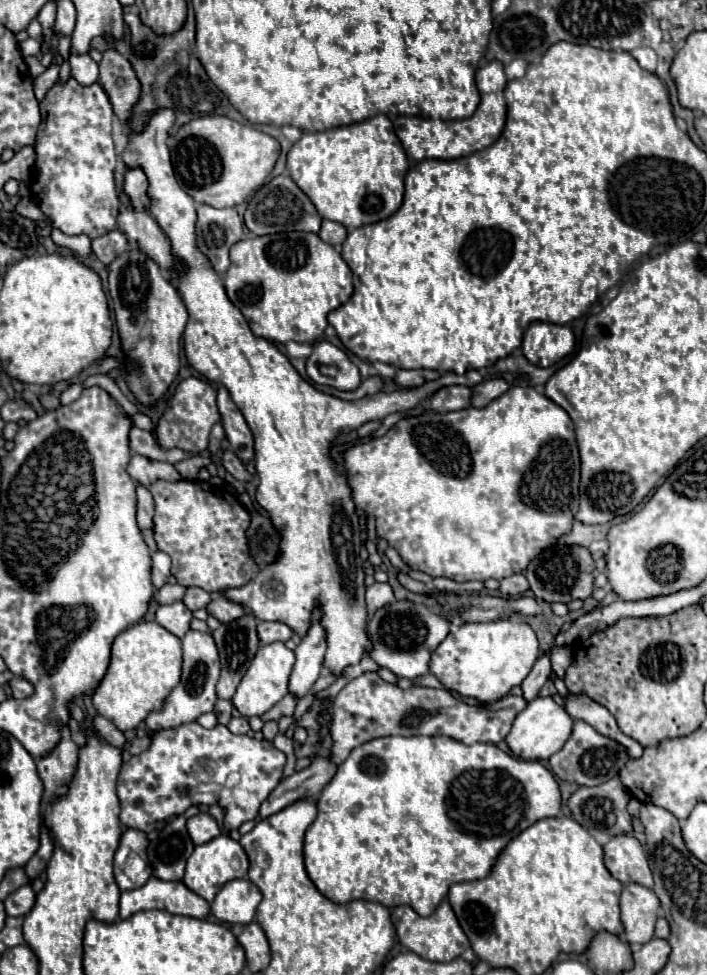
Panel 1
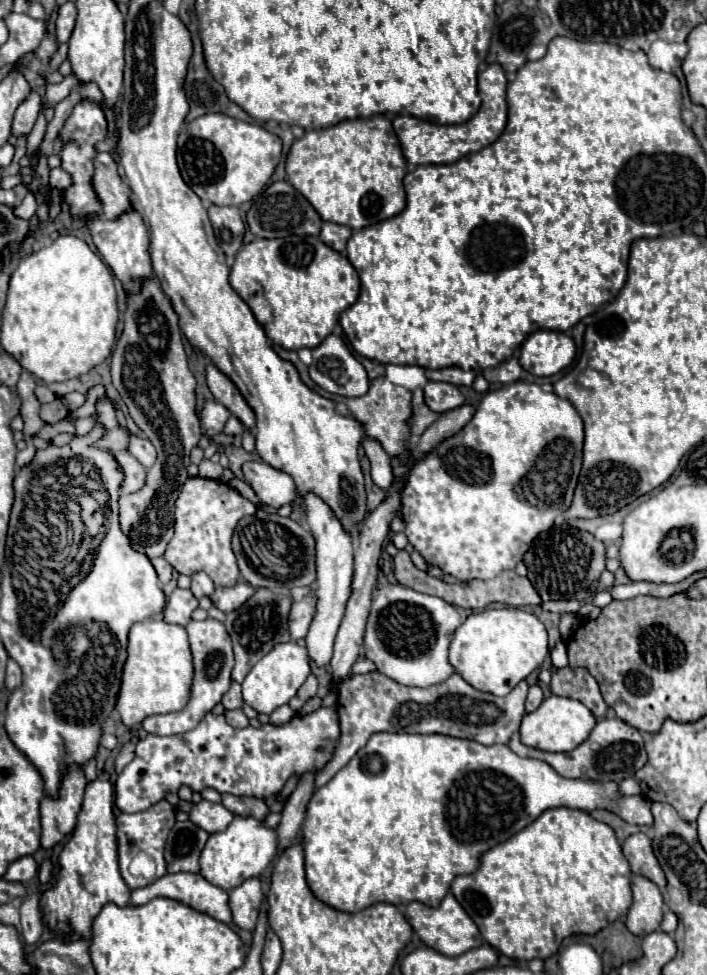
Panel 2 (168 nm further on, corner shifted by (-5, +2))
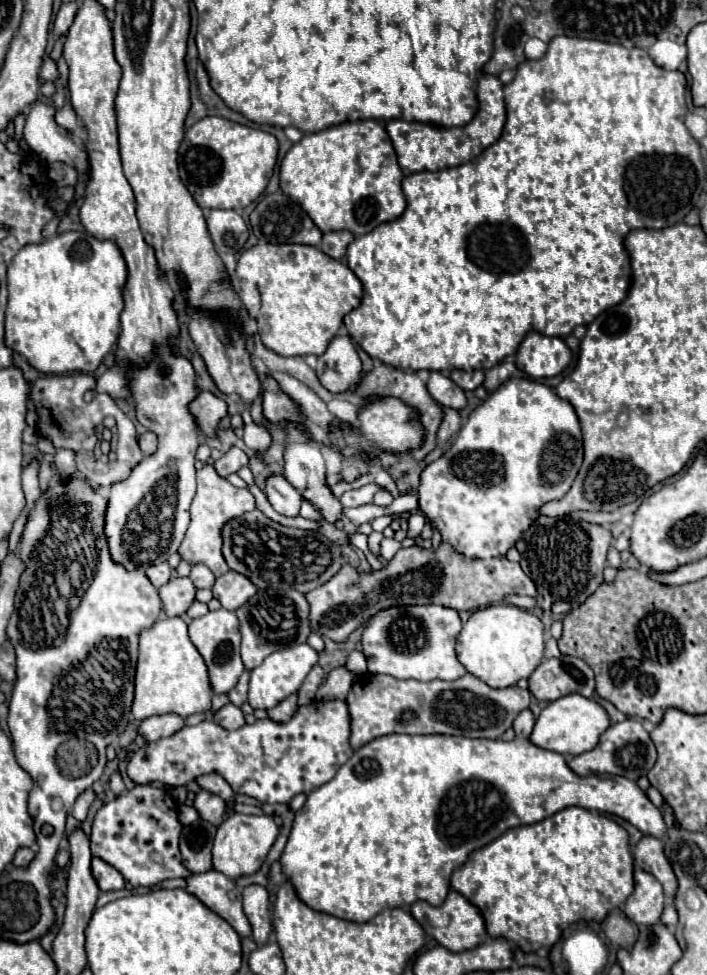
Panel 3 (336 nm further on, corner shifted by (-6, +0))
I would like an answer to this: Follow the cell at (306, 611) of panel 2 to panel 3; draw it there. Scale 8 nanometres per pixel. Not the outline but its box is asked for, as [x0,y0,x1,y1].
[307,544,537,642]

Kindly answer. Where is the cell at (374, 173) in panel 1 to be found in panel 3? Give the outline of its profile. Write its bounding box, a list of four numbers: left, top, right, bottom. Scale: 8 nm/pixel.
[279,120,407,236]

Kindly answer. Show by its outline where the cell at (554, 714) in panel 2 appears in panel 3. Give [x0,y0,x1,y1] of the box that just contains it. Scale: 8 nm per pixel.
[531,694,611,756]

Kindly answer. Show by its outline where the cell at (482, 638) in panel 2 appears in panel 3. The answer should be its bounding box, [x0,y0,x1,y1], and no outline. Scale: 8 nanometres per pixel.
[457,606,545,688]

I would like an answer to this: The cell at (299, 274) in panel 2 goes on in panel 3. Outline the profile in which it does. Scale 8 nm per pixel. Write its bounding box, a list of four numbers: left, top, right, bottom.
[237,244,363,356]

